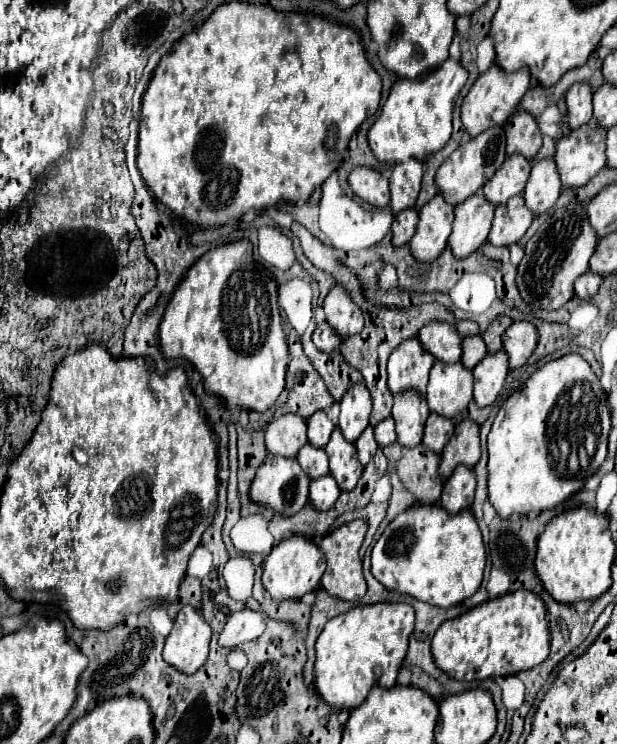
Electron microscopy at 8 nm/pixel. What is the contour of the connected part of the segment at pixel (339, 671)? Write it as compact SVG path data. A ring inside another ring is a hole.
M389 601L359 605L331 619L315 643L315 687L319 695L333 707L359 707L375 683L377 669L379 685L393 687L407 655L407 643L413 631L413 621L415 611L411 605Z

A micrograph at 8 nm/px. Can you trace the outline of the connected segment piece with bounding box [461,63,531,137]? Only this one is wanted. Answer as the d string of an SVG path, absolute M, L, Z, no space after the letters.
M493 63L483 75L479 75L479 79L473 83L467 97L463 99L463 107L461 107L463 125L469 131L469 135L477 137L479 133L483 133L489 127L503 125L509 119L509 115L513 113L513 109L519 105L525 91L529 89L529 79L531 79L531 75L529 75L527 67L523 67L515 73L505 73L497 63Z

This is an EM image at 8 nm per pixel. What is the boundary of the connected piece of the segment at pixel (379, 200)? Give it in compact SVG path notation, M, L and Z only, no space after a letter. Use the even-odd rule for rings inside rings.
M355 167L349 175L349 185L357 197L373 207L389 205L389 179L371 167Z

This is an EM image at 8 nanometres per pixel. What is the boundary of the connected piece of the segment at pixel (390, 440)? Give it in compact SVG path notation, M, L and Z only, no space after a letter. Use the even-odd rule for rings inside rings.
M385 419L375 427L375 439L379 443L379 447L387 447L393 445L397 441L397 433L395 433L395 423L393 419Z

